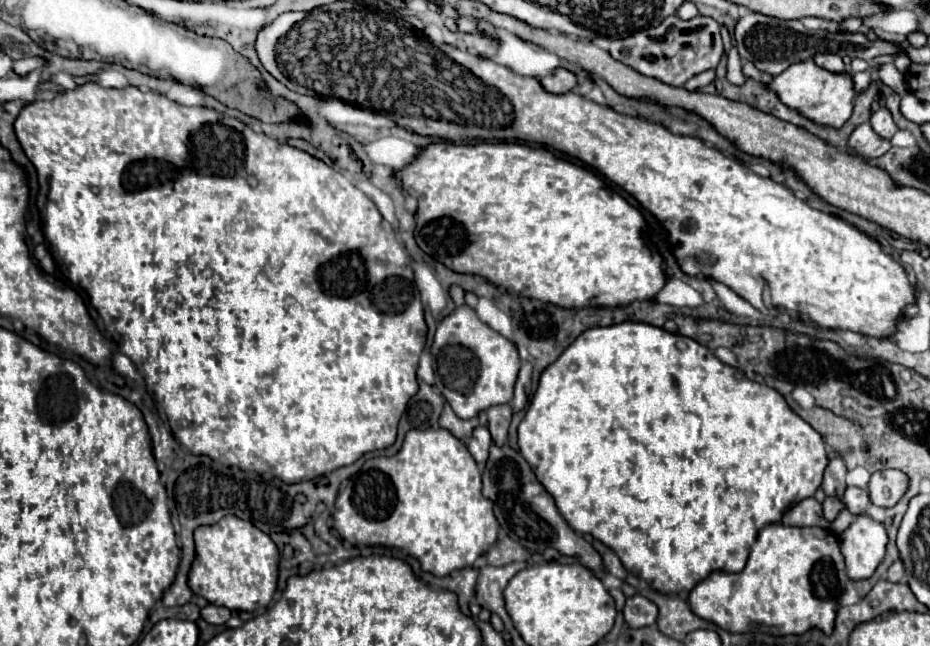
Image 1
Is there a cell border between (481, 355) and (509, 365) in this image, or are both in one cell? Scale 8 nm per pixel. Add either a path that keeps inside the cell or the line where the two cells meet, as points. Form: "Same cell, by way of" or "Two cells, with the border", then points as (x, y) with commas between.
Same cell, by way of (495, 361)

